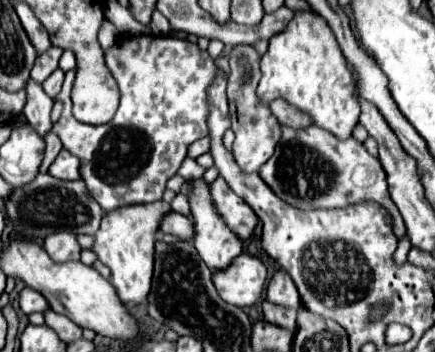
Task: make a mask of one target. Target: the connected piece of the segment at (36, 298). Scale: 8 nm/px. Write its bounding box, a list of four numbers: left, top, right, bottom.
[19,288,49,314]

